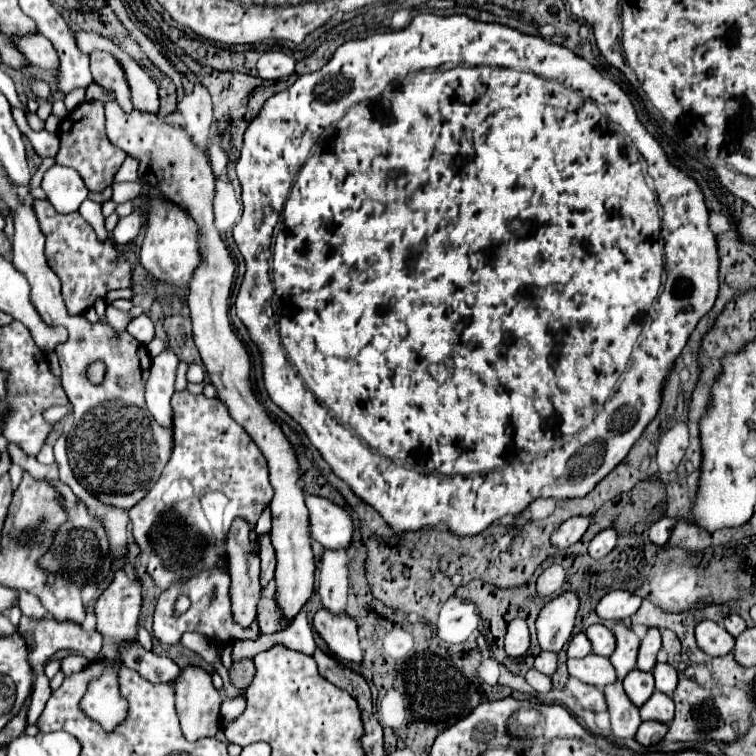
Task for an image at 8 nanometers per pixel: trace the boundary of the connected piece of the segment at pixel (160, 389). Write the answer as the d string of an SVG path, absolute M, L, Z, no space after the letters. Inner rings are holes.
M160 353L152 359L150 379L146 383L146 405L152 417L164 427L172 427L170 399L174 395L178 357L174 353Z

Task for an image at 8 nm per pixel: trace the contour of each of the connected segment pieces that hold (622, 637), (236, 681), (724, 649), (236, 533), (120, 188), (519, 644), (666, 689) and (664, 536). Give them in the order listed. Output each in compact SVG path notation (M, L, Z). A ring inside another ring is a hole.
M618 623L614 627L614 637L616 637L616 649L610 655L610 663L616 669L618 681L624 681L624 677L636 669L636 655L638 655L638 647L640 647L640 639L634 635L632 629L624 627L622 623Z
M240 659L232 661L232 667L228 669L230 681L236 689L246 689L254 679L254 659Z
M708 619L696 625L696 641L698 641L698 647L712 657L730 653L736 643L736 639L722 625Z
M234 523L228 539L230 557L230 603L232 619L248 629L256 617L256 603L260 599L262 587L258 583L260 559L250 551L250 527L246 523Z
M134 181L134 183L116 183L114 189L112 189L112 201L114 203L126 203L126 201L132 201L134 197L138 197L140 193L140 183Z
M514 619L506 631L504 649L508 657L522 657L530 647L530 633L524 619Z
M658 663L652 671L654 679L656 679L656 691L664 693L664 695L672 695L676 691L678 685L678 673L672 665L668 663Z
M662 517L660 521L656 521L652 527L650 527L650 541L654 545L660 545L664 547L674 531L674 527L678 525L678 519L670 519L670 517Z

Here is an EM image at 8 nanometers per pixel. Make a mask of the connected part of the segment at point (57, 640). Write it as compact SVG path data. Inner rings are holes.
M22 617L18 627L16 627L16 633L26 641L26 649L28 649L28 663L32 667L32 673L34 673L34 679L36 679L36 667L44 665L56 651L60 649L70 649L70 651L76 651L80 653L82 657L86 657L88 661L94 659L94 655L98 655L98 651L102 649L102 635L98 635L98 631L90 631L90 633L84 633L80 629L80 625L74 625L70 621L66 623L58 623L56 619L42 619L42 621L32 621L28 617Z

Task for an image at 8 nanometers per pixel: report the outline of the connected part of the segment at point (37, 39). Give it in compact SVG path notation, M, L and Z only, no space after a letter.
M26 35L22 39L14 39L14 43L32 65L46 71L58 71L58 53L44 35Z

